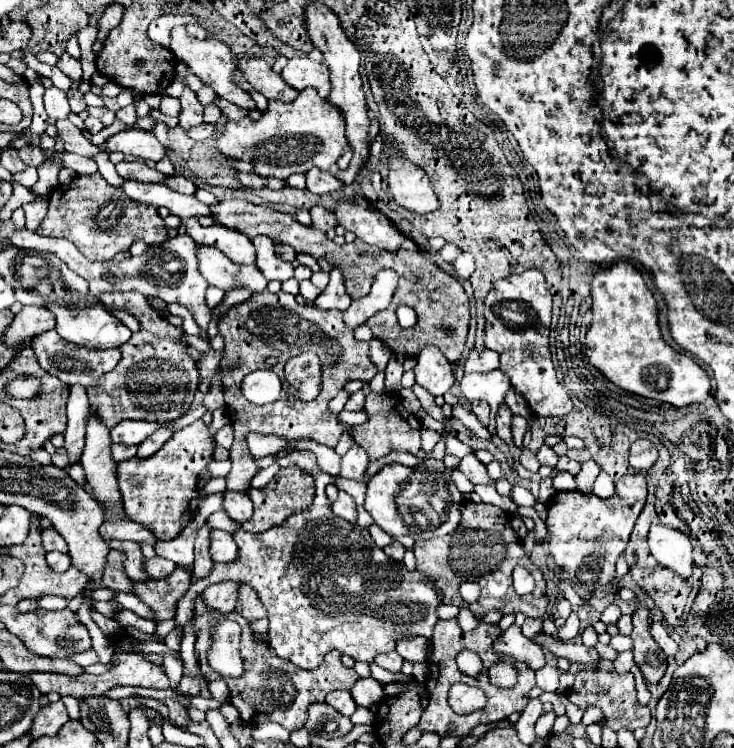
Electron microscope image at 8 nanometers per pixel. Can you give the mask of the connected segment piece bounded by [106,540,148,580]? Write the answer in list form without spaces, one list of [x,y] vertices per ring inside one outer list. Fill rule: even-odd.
[[[106,540],[110,550],[120,550],[124,552],[124,572],[132,578],[132,580],[146,580],[146,572],[142,570],[142,550],[140,544],[132,544],[132,542],[116,542],[116,540]]]

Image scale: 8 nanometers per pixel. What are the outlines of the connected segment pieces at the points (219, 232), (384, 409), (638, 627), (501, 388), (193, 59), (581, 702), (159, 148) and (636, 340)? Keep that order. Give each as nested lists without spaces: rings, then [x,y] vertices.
[[[184,218],[186,232],[198,240],[198,244],[208,244],[218,248],[226,258],[236,264],[254,264],[254,248],[246,234],[238,230],[228,230],[226,226],[200,226],[198,218]]]
[[[364,384],[362,392],[366,394],[366,406],[364,412],[370,416],[370,420],[362,426],[352,428],[352,438],[368,452],[368,460],[380,460],[382,456],[398,450],[398,452],[410,452],[418,458],[426,458],[426,452],[420,446],[420,428],[418,424],[412,424],[414,418],[410,418],[410,412],[404,408],[400,398],[392,392],[376,394],[370,390],[368,384]]]
[[[638,606],[634,612],[634,630],[632,630],[632,642],[634,642],[634,660],[648,684],[658,684],[660,678],[666,672],[666,654],[660,652],[660,646],[652,640],[648,628],[650,612],[644,606]]]
[[[494,370],[494,372],[486,372],[486,374],[464,374],[462,380],[458,382],[462,396],[466,400],[484,400],[491,406],[490,421],[487,426],[492,436],[496,435],[496,410],[500,408],[500,404],[504,402],[506,392],[512,388],[508,376],[504,376],[504,372]]]
[[[178,26],[170,32],[172,36],[172,42],[170,42],[170,52],[176,56],[176,60],[182,60],[188,64],[188,68],[204,82],[208,84],[220,98],[226,98],[228,102],[240,106],[240,108],[248,108],[252,110],[254,108],[254,100],[250,94],[246,94],[244,90],[240,90],[236,84],[232,84],[232,76],[234,76],[234,70],[236,70],[236,64],[238,64],[238,58],[232,54],[232,50],[220,42],[220,40],[214,40],[214,38],[206,38],[206,40],[198,40],[198,38],[192,38],[188,36],[186,28],[184,26]]]
[[[582,672],[576,676],[574,686],[570,688],[570,702],[574,702],[580,710],[586,706],[598,706],[602,708],[606,716],[606,726],[610,726],[614,732],[626,728],[626,730],[636,730],[636,728],[646,728],[650,724],[650,710],[648,706],[642,706],[636,700],[636,688],[634,688],[634,674],[620,674],[616,676],[616,682],[588,682],[588,672],[582,676]]]
[[[126,128],[114,134],[112,138],[108,138],[104,146],[108,152],[122,152],[122,154],[130,154],[130,156],[138,156],[142,160],[154,160],[154,162],[166,156],[166,148],[156,140],[156,136],[140,128]]]
[[[616,262],[596,272],[592,280],[592,300],[594,320],[586,334],[586,358],[604,378],[630,394],[668,400],[676,408],[708,398],[708,374],[692,358],[678,354],[662,340],[656,300],[632,264]]]

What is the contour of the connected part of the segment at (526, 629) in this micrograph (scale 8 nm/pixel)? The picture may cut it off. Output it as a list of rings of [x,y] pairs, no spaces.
[[[526,618],[526,622],[522,624],[522,632],[526,638],[536,636],[542,630],[542,618]]]

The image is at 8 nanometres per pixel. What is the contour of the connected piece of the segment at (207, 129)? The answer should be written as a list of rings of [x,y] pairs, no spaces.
[[[200,124],[200,126],[192,128],[192,130],[188,130],[186,134],[192,140],[206,140],[206,138],[210,138],[210,136],[216,134],[216,126],[212,126],[212,124]]]

